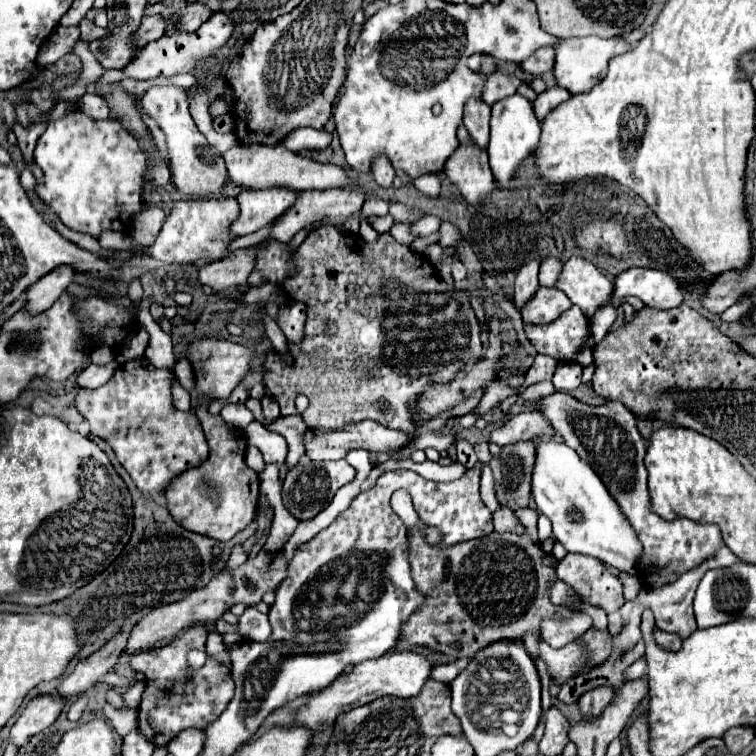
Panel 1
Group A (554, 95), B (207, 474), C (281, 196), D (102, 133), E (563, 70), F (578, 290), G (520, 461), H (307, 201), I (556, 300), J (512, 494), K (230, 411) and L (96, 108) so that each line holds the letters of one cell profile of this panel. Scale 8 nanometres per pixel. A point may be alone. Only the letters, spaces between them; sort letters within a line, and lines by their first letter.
A
B
C
D
E
F
G J
H
I
K
L

